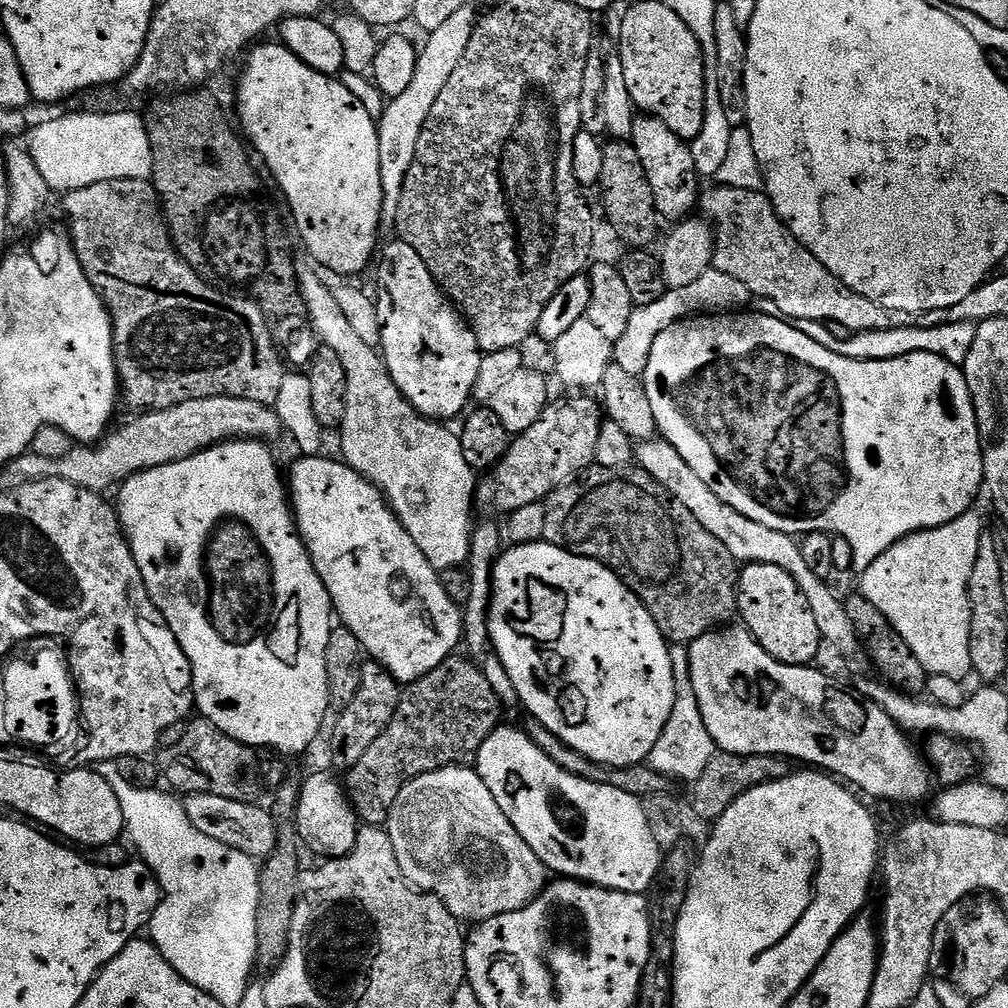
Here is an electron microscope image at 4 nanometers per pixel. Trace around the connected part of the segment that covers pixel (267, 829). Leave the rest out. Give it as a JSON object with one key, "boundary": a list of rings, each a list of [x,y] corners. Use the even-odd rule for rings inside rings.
{"boundary":[[[197,792],[185,795],[182,803],[194,830],[202,830],[206,838],[214,838],[214,842],[222,842],[222,846],[242,850],[242,854],[257,862],[263,861],[276,848],[276,823],[271,811],[267,807],[259,808],[259,803],[234,802],[230,798],[218,798],[218,794]]]}

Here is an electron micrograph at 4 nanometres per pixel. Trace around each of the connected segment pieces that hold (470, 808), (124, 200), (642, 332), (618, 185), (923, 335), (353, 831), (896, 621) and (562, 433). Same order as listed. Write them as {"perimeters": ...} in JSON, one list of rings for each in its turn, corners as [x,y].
{"perimeters":[[[[453,766],[414,778],[394,798],[386,831],[394,842],[394,854],[404,879],[421,892],[430,892],[448,907],[461,922],[489,920],[498,914],[510,914],[525,908],[544,889],[546,869],[514,830],[510,818],[502,814],[494,794],[471,767]]],[[[151,179],[111,180],[110,182],[94,182],[94,186],[82,186],[73,192],[63,193],[64,212],[68,215],[68,232],[72,249],[76,252],[78,262],[86,274],[86,278],[96,287],[96,292],[108,305],[108,312],[112,316],[112,341],[114,342],[114,354],[116,355],[116,375],[120,378],[122,400],[136,410],[166,410],[175,404],[190,402],[194,398],[214,398],[215,396],[229,396],[230,398],[246,398],[250,402],[258,402],[269,406],[275,405],[278,398],[278,390],[282,390],[282,378],[286,374],[286,364],[280,354],[280,349],[272,341],[272,335],[268,332],[268,319],[264,311],[255,300],[244,294],[231,296],[228,292],[219,292],[212,284],[207,284],[205,277],[196,269],[190,267],[180,257],[180,252],[172,242],[172,236],[168,232],[168,225],[161,211],[160,196]]],[[[714,266],[710,267],[697,281],[690,282],[687,286],[667,289],[662,297],[649,305],[633,307],[625,333],[612,344],[612,359],[615,364],[622,366],[622,370],[626,370],[626,374],[643,377],[650,362],[650,350],[654,350],[654,342],[658,342],[658,334],[697,314],[739,313],[749,307],[748,302],[752,299],[752,292],[738,278],[733,278]]],[[[608,142],[604,144],[604,157],[602,158],[602,174],[598,185],[600,196],[604,199],[604,212],[608,215],[608,224],[636,250],[648,250],[651,244],[657,243],[656,240],[656,220],[658,213],[654,206],[654,194],[650,190],[650,182],[644,177],[644,171],[640,165],[640,159],[636,149],[628,142]]],[[[967,320],[960,323],[946,323],[938,327],[903,327],[902,330],[870,330],[868,332],[855,333],[851,336],[838,338],[821,337],[822,346],[834,351],[834,354],[842,354],[842,358],[854,358],[862,361],[882,361],[890,358],[905,357],[906,354],[924,352],[943,356],[951,364],[963,365],[970,347],[974,344],[977,334],[976,324]]],[[[331,771],[328,772],[316,772],[301,783],[296,828],[299,839],[307,849],[309,847],[324,856],[322,858],[335,858],[349,853],[356,845],[360,820],[343,785],[338,784]]],[[[973,510],[946,522],[937,528],[928,528],[925,532],[911,532],[902,538],[886,554],[882,554],[865,572],[859,573],[859,595],[866,597],[886,618],[901,638],[914,650],[918,662],[933,676],[949,676],[963,681],[964,675],[972,672],[970,658],[970,622],[972,607],[968,601],[968,583],[978,558],[980,539],[986,534],[986,528],[980,521],[979,511]]],[[[568,395],[572,396],[565,400],[553,399],[548,408],[542,410],[542,418],[534,422],[530,430],[515,437],[499,464],[477,483],[474,504],[479,511],[481,508],[484,514],[511,514],[522,510],[522,506],[539,504],[547,500],[551,492],[572,483],[596,464],[598,434],[606,413],[595,395]]]]}

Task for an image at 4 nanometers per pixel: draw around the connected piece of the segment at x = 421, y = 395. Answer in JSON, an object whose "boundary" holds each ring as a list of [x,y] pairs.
{"boundary":[[[399,238],[393,241],[393,244],[385,246],[384,253],[382,248],[378,256],[378,264],[380,260],[381,266],[384,267],[376,272],[376,292],[374,291],[380,323],[378,348],[383,355],[384,364],[388,367],[390,378],[394,378],[400,393],[420,413],[429,420],[452,422],[448,420],[454,419],[456,415],[459,417],[469,407],[474,382],[478,382],[482,353],[472,333],[472,325],[464,319],[457,305],[448,299],[444,289],[432,276],[432,271],[426,266],[426,262],[418,258],[414,246],[406,246],[406,242]]]}

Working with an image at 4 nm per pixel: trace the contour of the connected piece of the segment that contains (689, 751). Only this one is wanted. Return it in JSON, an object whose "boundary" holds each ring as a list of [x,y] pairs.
{"boundary":[[[676,646],[671,649],[672,669],[674,670],[674,710],[670,714],[670,722],[666,722],[666,730],[662,730],[662,738],[654,742],[654,750],[648,755],[647,767],[654,769],[658,774],[667,776],[669,781],[688,780],[694,782],[710,766],[713,756],[718,749],[710,738],[710,730],[706,730],[706,722],[702,722],[702,714],[698,706],[698,694],[694,694],[692,685],[692,671],[688,661],[688,648]]]}

